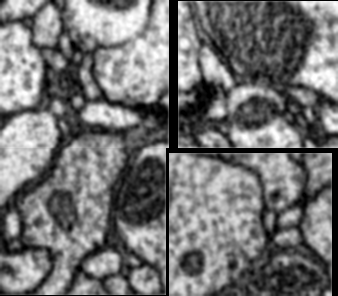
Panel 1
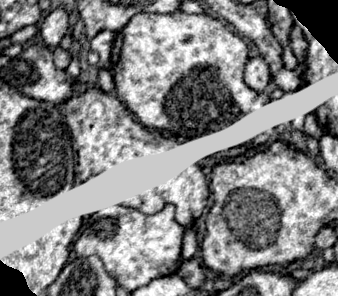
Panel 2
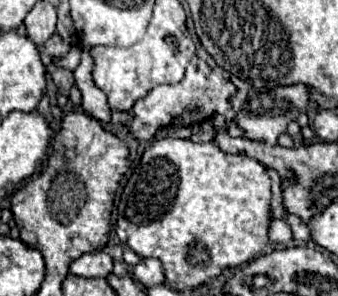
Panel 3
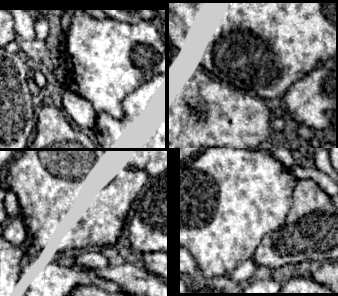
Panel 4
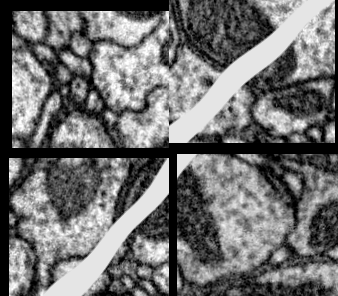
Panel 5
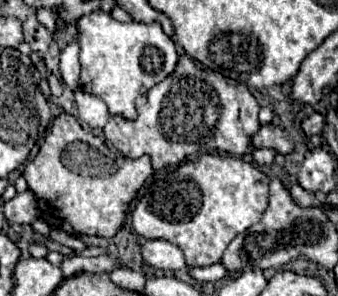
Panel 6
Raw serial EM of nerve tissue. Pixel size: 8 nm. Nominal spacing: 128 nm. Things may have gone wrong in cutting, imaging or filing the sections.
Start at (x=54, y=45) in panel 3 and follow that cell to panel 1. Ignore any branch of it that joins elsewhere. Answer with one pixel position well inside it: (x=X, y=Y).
(x=57, y=61)

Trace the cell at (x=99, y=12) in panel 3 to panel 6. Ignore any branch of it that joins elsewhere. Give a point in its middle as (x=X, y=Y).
(x=134, y=1)

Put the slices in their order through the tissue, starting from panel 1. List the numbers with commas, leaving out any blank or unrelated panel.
1, 3, 5, 2, 4, 6

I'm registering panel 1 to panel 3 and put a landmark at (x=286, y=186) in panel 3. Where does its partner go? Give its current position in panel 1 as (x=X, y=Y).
(x=281, y=187)

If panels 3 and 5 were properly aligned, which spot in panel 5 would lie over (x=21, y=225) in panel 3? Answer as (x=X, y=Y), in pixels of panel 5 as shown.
(x=19, y=226)

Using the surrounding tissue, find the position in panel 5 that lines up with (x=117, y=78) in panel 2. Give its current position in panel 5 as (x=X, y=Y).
(x=261, y=169)

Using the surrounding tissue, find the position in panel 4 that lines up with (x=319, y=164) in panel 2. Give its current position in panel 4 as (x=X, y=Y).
(x=74, y=257)

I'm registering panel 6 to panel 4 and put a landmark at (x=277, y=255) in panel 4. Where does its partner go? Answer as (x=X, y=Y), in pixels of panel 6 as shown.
(x=261, y=254)

